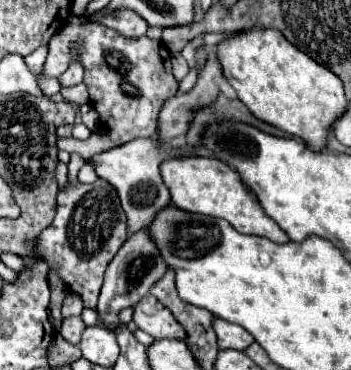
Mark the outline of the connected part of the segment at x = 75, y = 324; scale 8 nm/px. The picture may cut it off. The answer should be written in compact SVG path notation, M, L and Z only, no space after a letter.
M69 317L61 323L61 329L59 329L59 335L69 341L71 345L79 345L81 341L81 331L85 329L85 323L81 317Z

